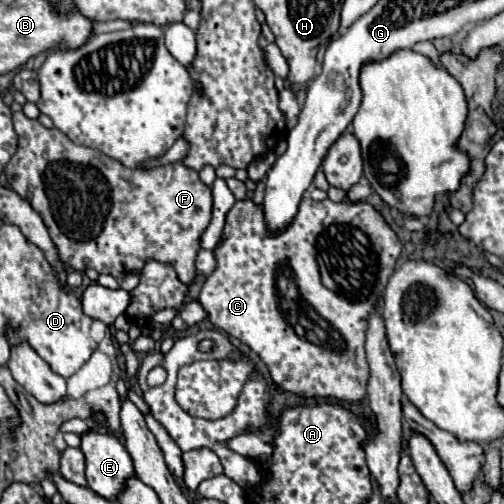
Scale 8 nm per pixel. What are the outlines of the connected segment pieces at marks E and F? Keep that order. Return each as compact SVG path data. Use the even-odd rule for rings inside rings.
M96 427L94 431L82 435L80 449L86 455L86 479L88 479L88 487L96 495L100 495L104 499L118 501L120 493L126 491L126 481L132 479L132 477L136 477L136 471L134 471L134 465L132 465L132 457L128 455L126 447L114 435L100 433L98 427Z
M14 113L14 129L18 133L18 151L4 169L6 179L10 187L42 217L50 239L58 249L60 261L66 267L80 273L94 269L98 273L122 279L126 273L140 275L146 261L156 259L174 267L178 279L184 285L194 281L194 261L202 249L200 237L212 217L212 189L198 179L196 171L188 171L180 161L152 171L128 169L102 151L76 145L60 129L46 129L40 121L28 119L24 113Z

